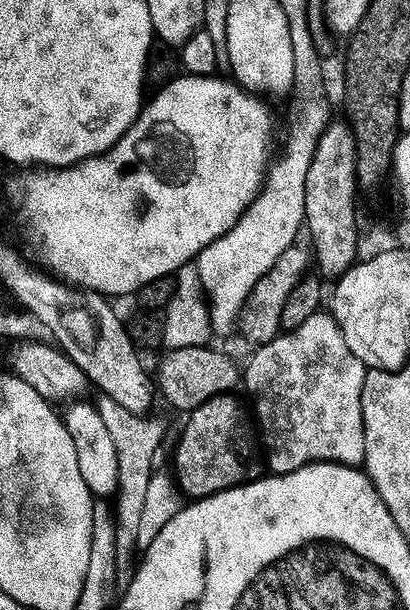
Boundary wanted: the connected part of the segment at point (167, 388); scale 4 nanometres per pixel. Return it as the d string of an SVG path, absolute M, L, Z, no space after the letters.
M210 346L176 347L165 352L156 371L157 390L178 411L189 413L217 395L233 392L240 383L240 367L222 352L214 352Z

